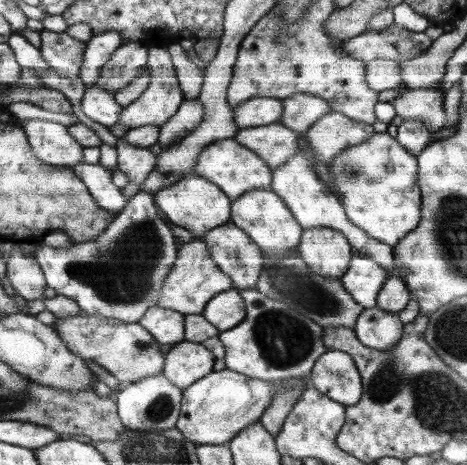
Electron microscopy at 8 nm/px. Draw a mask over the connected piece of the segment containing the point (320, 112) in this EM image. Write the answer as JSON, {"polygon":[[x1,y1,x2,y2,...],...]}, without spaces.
{"polygon":[[308,93,292,95,283,101,283,116,279,123,296,133,305,133,316,120,332,112,331,105,323,97]]}

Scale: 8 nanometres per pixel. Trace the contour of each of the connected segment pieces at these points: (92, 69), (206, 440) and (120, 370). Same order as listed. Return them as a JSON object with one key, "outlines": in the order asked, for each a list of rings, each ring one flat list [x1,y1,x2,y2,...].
{"outlines":[[[110,31,94,35,87,43,87,51,83,56,82,74,79,76,81,81,87,86,95,84,99,79,100,71,114,52,123,47,123,44,124,38,119,32]],[[230,369,212,372,199,382,183,390,182,414,175,427,190,442,203,444,225,444,230,442,249,424,262,419,263,412,271,404,276,386,288,390,304,390,309,386,308,377,293,377,282,381,262,381,249,378]],[[72,316,56,320,53,328,76,356,84,360,94,360,118,380,121,386,130,385,162,374,166,364,166,354,160,351,159,341,139,323,126,324,120,320,106,320,100,316]]]}

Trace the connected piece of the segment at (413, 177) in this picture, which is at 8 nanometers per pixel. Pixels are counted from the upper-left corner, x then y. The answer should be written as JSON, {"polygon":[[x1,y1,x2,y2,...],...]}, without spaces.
{"polygon":[[376,132,367,142,349,146,339,156,335,156,328,166,332,178,328,188,332,188,332,192,339,197,349,219,363,228,368,236,394,247,419,226,422,219,422,190,418,185,418,157,387,132]]}

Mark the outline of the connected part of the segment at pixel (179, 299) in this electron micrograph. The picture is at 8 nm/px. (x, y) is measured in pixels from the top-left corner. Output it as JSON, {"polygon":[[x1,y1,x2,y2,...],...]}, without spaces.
{"polygon":[[196,237,179,247,178,259,167,278,163,291,160,291,160,300,156,302,156,307,180,312,184,316,202,314,211,300,215,298,214,296,219,292,233,289,233,284,231,277,227,276,211,259,211,250,208,249,206,242]]}

